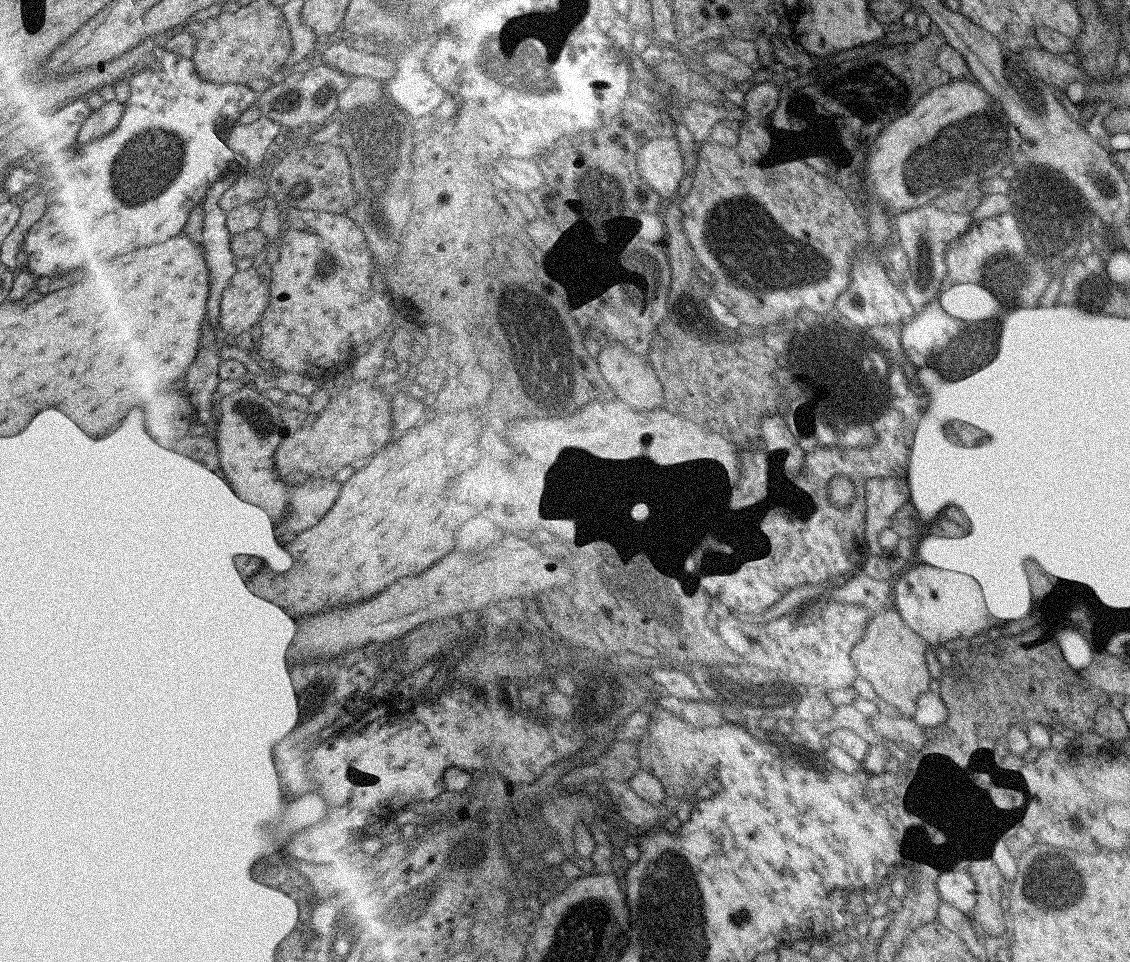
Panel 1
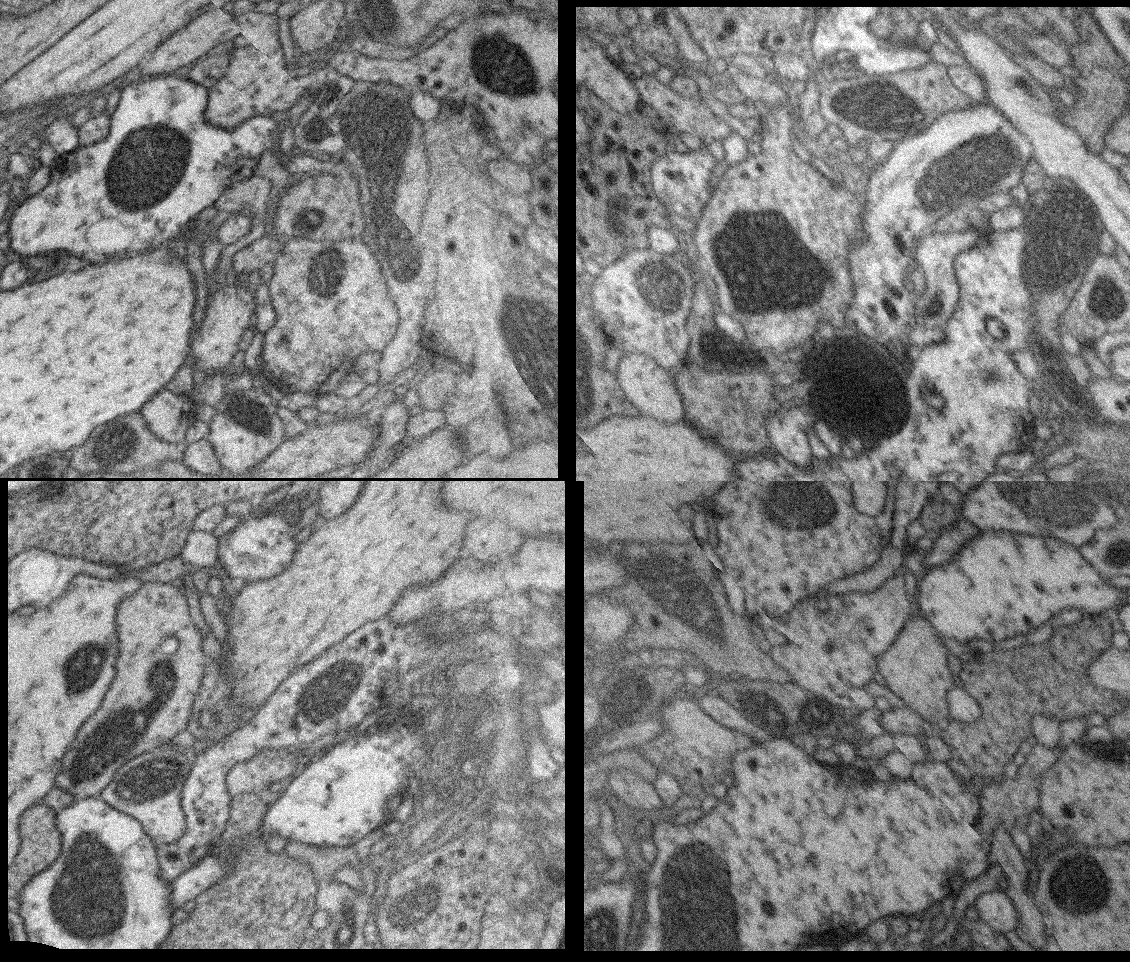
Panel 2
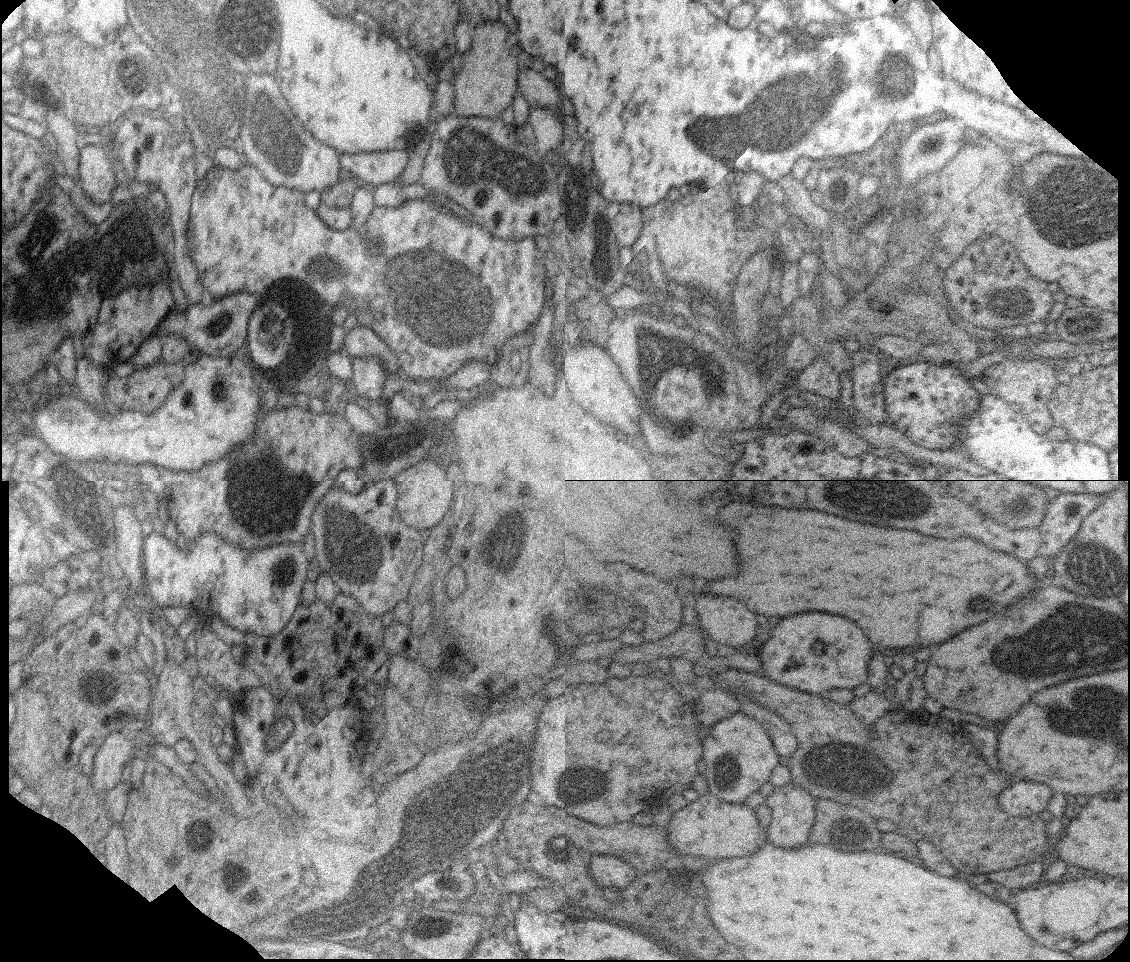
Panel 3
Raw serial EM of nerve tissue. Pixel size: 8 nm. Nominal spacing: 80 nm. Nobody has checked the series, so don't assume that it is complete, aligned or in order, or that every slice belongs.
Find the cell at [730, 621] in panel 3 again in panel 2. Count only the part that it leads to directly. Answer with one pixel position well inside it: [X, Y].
[343, 489]

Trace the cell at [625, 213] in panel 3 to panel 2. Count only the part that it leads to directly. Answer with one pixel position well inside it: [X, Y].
[719, 708]

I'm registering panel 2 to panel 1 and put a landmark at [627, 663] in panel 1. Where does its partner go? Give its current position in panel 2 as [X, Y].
[650, 661]

